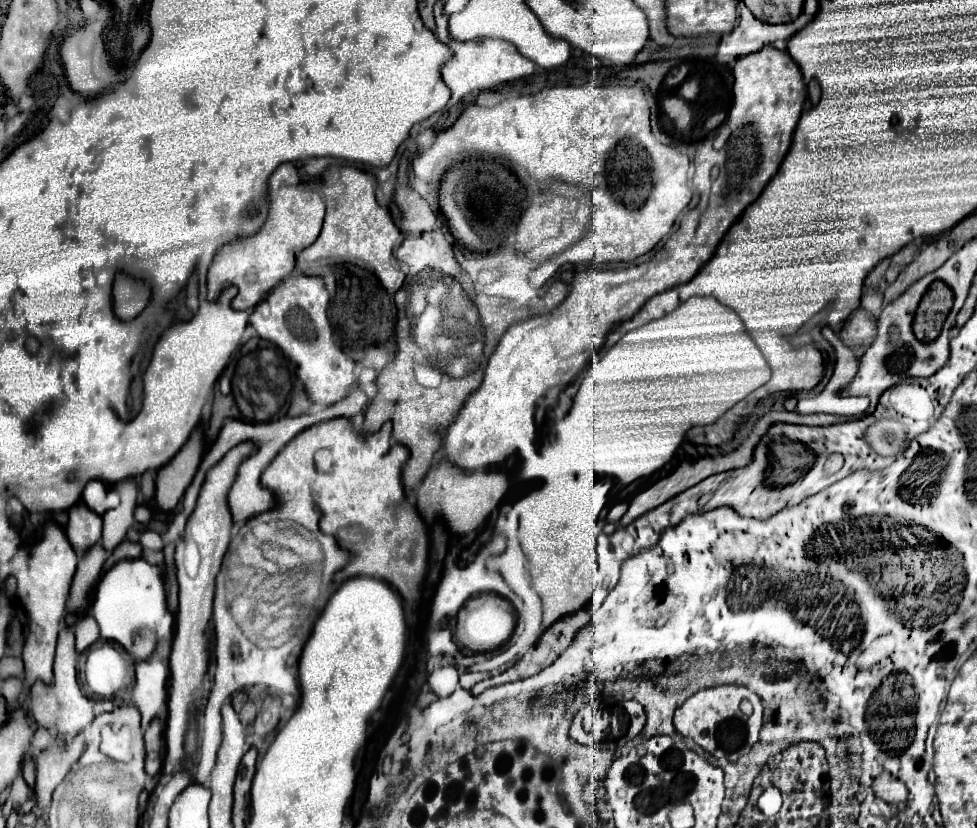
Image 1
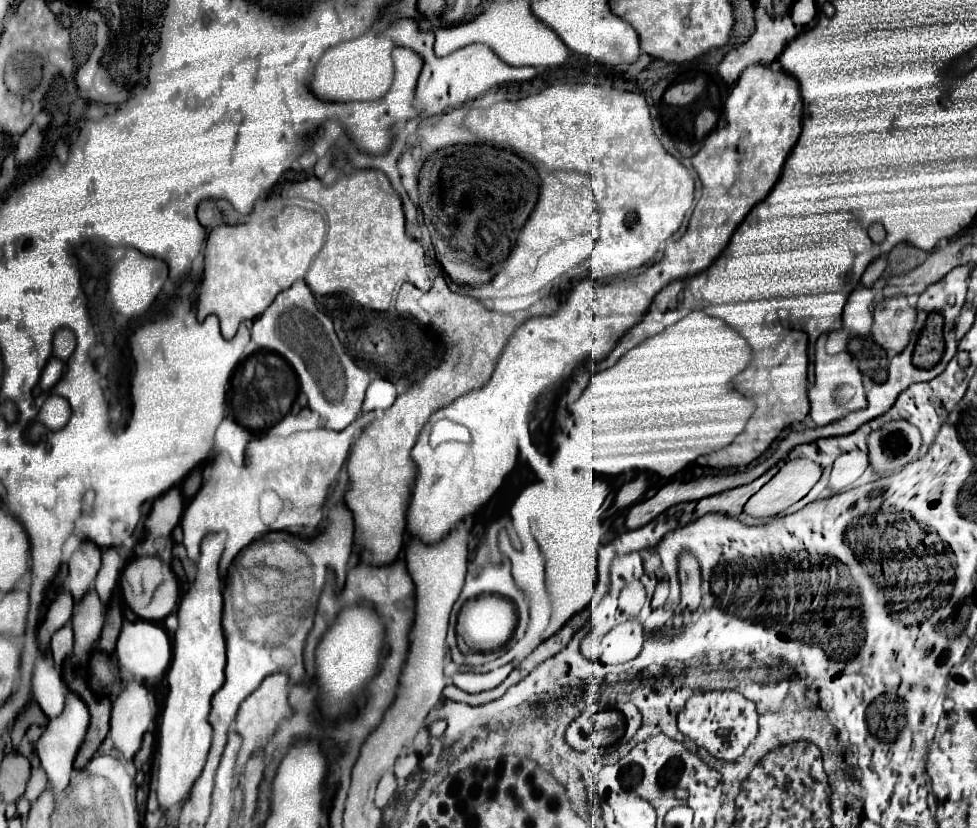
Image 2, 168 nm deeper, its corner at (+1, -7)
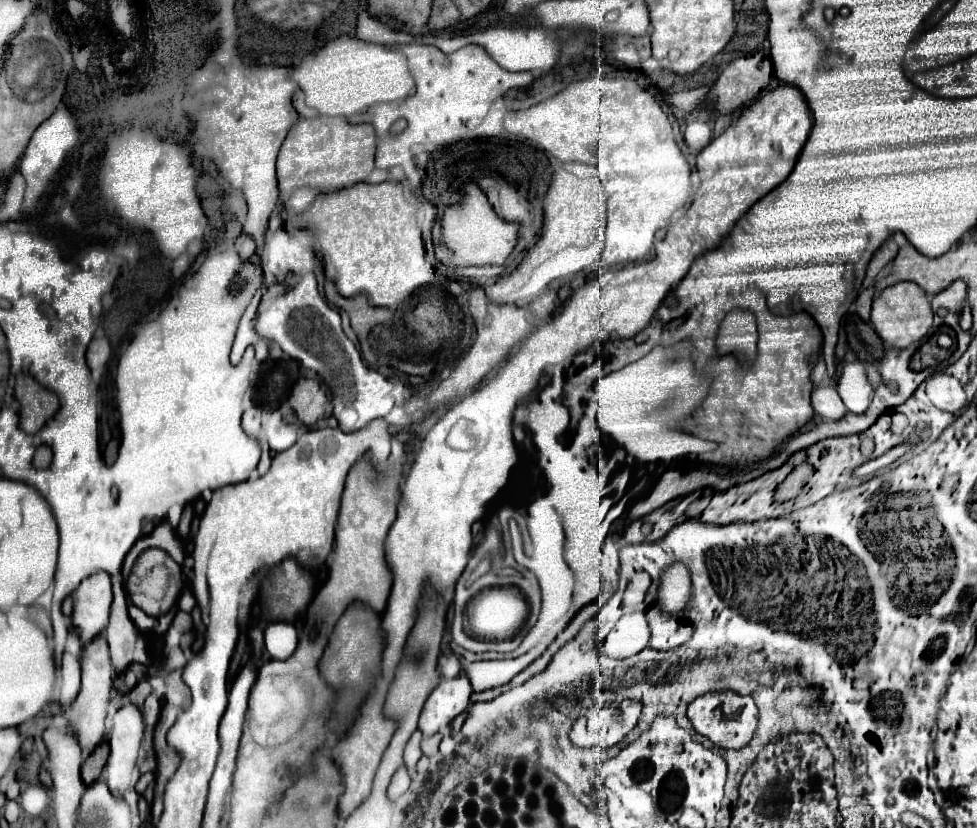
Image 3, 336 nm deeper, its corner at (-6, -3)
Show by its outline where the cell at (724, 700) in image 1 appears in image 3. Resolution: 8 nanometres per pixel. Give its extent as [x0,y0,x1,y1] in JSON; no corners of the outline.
[710,691,758,749]

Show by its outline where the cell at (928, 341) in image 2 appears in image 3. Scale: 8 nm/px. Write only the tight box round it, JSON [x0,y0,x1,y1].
[910,333,952,371]

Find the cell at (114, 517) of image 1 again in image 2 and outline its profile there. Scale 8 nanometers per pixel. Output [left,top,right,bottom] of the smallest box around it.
[95,547,121,603]

